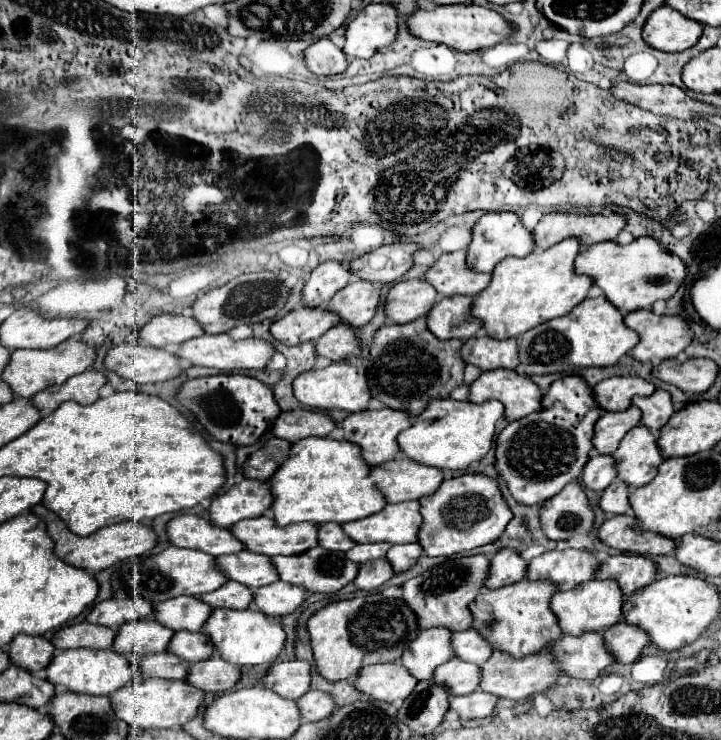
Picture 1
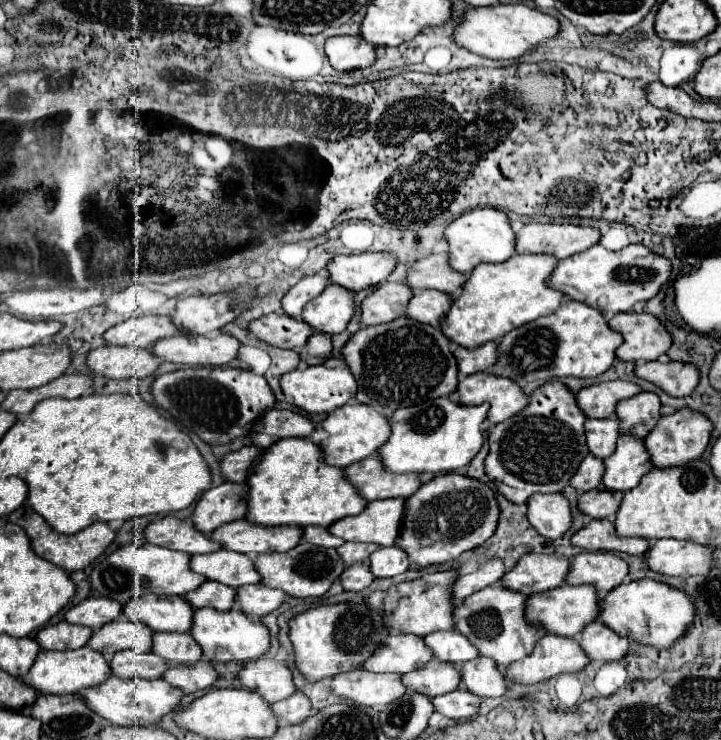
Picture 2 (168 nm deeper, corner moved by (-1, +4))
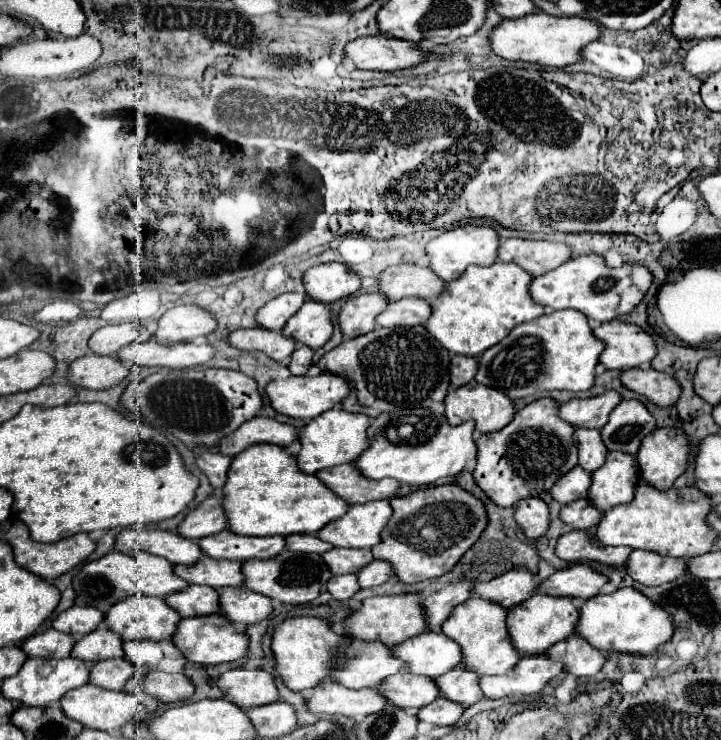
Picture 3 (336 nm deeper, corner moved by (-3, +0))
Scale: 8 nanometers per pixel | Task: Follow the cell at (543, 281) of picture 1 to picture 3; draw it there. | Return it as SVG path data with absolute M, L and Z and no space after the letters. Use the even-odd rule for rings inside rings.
M498 260L488 268L468 266L458 280L448 282L444 292L432 300L432 316L424 326L448 352L482 356L488 348L510 334L516 324L524 324L546 314L546 308L534 302L528 294L530 282L532 276L514 262Z

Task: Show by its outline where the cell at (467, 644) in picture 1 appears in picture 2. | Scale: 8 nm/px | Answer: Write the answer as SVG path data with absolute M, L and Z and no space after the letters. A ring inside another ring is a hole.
M456 630L432 632L424 636L424 644L432 650L434 658L438 658L440 662L460 664L478 656L474 646L470 646L470 642L466 642L466 638L462 638L462 634L458 634Z

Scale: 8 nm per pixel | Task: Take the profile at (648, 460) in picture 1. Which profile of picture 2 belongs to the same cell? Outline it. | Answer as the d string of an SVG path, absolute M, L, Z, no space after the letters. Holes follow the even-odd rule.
M624 434L618 438L614 454L604 460L602 486L610 492L632 490L652 468L644 442L640 438L626 438Z

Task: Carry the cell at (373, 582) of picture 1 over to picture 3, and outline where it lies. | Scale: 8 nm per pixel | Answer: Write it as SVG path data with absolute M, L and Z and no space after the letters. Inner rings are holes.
M344 574L344 576L332 576L328 582L328 592L334 600L348 600L360 590L356 574Z

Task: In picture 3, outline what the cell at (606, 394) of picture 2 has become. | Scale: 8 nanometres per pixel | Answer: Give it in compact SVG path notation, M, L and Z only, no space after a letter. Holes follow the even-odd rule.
M606 390L594 398L574 398L560 404L560 416L578 428L602 428L608 422L608 414L622 402L622 396L614 390Z

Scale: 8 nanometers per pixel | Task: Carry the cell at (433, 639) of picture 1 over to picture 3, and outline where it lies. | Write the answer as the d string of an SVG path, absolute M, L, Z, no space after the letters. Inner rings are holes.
M356 640L350 646L350 654L336 668L334 678L338 684L360 690L378 686L384 678L406 670L404 662L392 654L392 646L382 642Z

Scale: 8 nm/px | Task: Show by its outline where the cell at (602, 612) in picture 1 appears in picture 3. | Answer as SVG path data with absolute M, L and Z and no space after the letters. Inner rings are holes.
M536 592L526 602L518 604L508 612L508 632L512 636L512 644L520 654L544 654L548 646L568 638L576 630L578 622L578 606L574 598L552 598L550 594Z

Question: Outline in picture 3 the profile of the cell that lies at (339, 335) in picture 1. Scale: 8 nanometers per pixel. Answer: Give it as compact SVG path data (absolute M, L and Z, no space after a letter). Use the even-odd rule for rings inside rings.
M298 346L294 352L292 352L292 358L290 358L290 372L300 376L300 374L306 374L308 368L312 366L312 356L314 356L314 350L308 350L308 346Z

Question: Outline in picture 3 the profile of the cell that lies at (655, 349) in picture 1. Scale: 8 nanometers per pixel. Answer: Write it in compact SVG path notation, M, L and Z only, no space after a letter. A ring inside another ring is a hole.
M610 320L596 326L594 334L606 342L600 362L608 370L636 368L640 364L648 364L656 356L654 338L636 324Z

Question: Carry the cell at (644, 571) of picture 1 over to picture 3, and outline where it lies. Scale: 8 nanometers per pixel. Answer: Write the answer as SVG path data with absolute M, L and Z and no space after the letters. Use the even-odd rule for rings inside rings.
M586 562L570 564L564 570L556 570L550 578L540 584L540 592L550 596L572 596L588 600L600 594L600 588L608 582L608 576L596 572Z

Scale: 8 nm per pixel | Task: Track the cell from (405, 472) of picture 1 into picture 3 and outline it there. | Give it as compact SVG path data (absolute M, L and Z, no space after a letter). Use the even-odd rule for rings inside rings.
M342 464L316 474L332 492L344 498L350 504L366 504L370 500L390 500L398 496L400 482L394 478L370 480L364 478L354 464Z

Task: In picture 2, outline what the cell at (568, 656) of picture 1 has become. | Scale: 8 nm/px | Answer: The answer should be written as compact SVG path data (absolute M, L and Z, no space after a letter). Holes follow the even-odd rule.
M544 636L536 642L530 656L506 668L506 680L512 684L538 684L564 672L580 672L588 662L576 640Z

